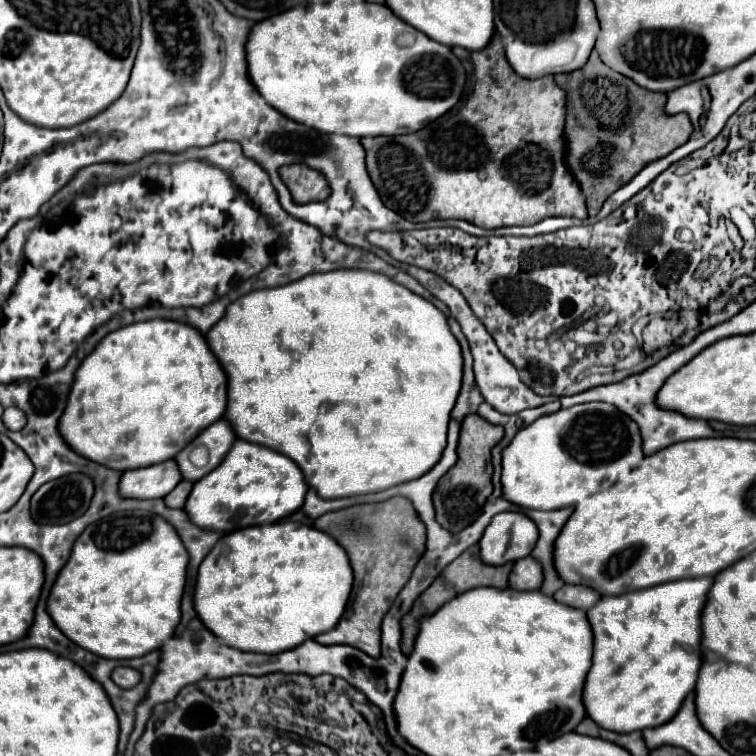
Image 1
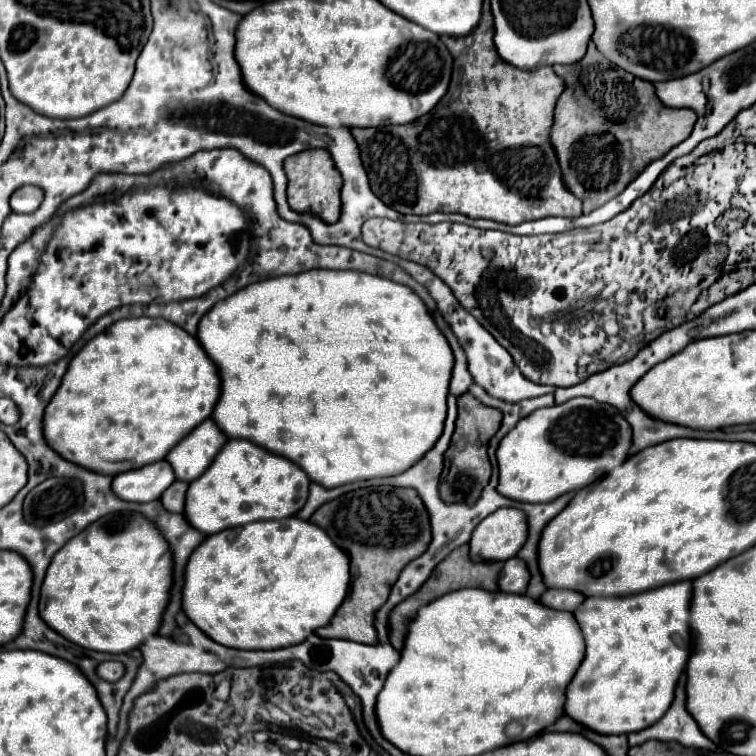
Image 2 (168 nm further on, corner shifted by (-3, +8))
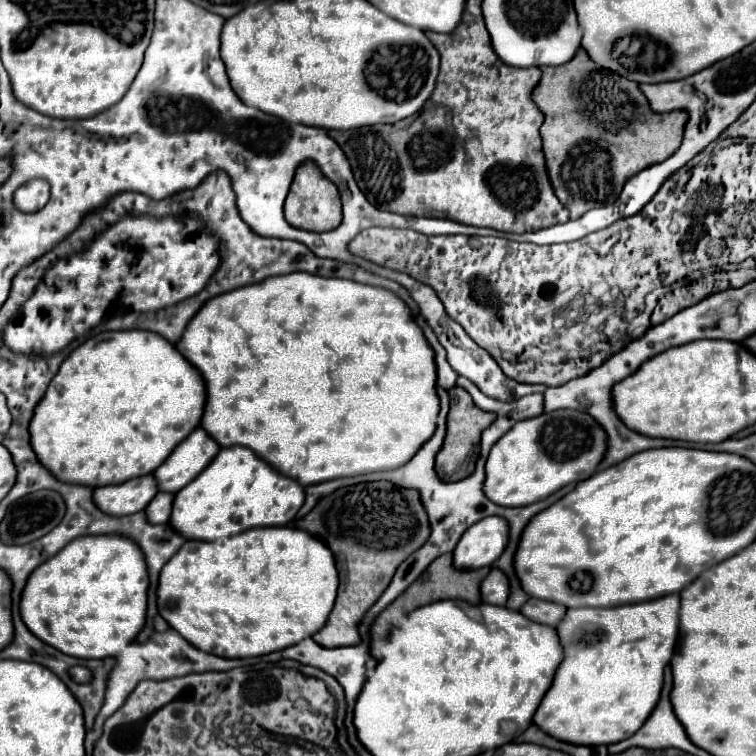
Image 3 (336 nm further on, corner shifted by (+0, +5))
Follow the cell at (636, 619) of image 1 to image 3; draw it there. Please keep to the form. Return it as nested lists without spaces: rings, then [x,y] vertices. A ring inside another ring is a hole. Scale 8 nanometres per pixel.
[[[679,595],[609,609],[567,609],[565,619],[555,631],[563,649],[563,661],[555,671],[543,703],[537,707],[539,711],[533,715],[533,723],[557,741],[577,745],[611,745],[633,735],[657,705],[663,687],[663,669],[673,657],[679,633]]]

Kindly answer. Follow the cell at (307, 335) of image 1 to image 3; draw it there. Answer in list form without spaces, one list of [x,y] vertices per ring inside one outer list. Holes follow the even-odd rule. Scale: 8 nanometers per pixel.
[[[289,273],[289,275],[277,275],[263,279],[261,283],[237,287],[233,291],[227,291],[225,295],[217,295],[197,311],[197,315],[187,323],[181,339],[177,341],[177,351],[201,373],[207,389],[207,403],[205,413],[201,417],[201,427],[217,441],[219,447],[233,447],[243,445],[255,451],[257,457],[265,459],[271,467],[281,471],[283,475],[289,475],[291,479],[299,481],[303,487],[313,483],[323,483],[329,479],[339,477],[353,477],[361,473],[373,473],[373,471],[387,471],[405,465],[433,435],[437,425],[437,413],[439,413],[439,397],[435,391],[435,363],[433,363],[433,349],[429,347],[427,339],[423,337],[423,331],[413,321],[409,307],[391,291],[373,287],[373,285],[361,285],[349,279],[327,279],[319,275],[309,273]]]

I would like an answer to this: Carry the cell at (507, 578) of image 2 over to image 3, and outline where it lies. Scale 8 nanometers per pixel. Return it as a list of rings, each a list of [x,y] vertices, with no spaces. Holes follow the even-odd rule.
[[[491,569],[491,573],[481,583],[481,601],[491,605],[505,605],[509,597],[507,577],[499,569]]]

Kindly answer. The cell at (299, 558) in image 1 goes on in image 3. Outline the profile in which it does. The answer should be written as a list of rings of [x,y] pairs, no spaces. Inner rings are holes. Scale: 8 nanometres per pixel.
[[[257,527],[225,541],[185,541],[161,569],[157,609],[169,627],[193,647],[225,659],[245,659],[281,651],[317,633],[333,609],[335,595],[337,569],[329,547],[293,527]]]

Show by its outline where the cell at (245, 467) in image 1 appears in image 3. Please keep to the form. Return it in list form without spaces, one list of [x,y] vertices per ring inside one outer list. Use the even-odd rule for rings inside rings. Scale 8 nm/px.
[[[225,447],[193,483],[185,485],[173,499],[169,525],[183,539],[227,539],[249,527],[279,527],[295,519],[305,499],[303,487],[281,475],[247,447]]]

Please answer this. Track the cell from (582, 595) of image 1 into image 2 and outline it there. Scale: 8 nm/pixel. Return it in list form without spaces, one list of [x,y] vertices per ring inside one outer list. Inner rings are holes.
[[[550,588],[540,598],[540,602],[548,608],[568,610],[568,612],[574,612],[584,600],[586,600],[584,594],[578,594],[574,590],[564,590],[564,588]]]

